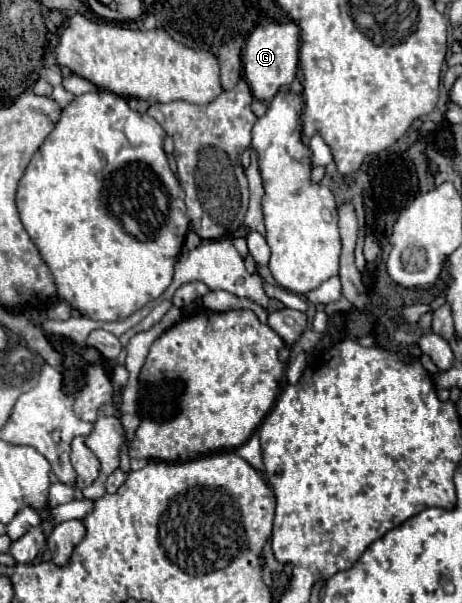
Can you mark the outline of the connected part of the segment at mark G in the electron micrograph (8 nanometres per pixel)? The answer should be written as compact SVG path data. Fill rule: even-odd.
M269 22L257 26L251 36L247 38L245 50L243 50L243 70L245 80L251 86L251 92L257 100L269 102L281 86L287 86L293 82L297 74L297 54L299 54L299 28L295 22Z

